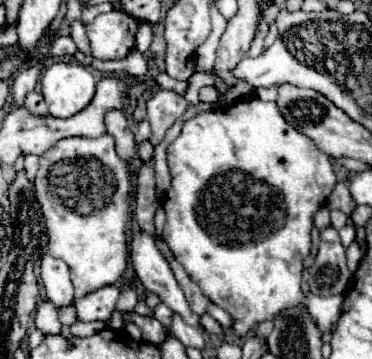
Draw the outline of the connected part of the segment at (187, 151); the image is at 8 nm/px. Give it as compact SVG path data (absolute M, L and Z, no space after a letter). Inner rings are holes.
M253 96L253 98L237 100L233 106L227 106L225 110L205 112L205 114L191 118L189 122L185 122L181 134L167 148L167 160L169 160L169 170L171 170L173 182L171 182L171 190L167 192L167 200L163 202L163 210L167 216L167 222L163 228L163 240L169 244L177 262L181 262L181 266L187 270L191 280L195 284L199 284L203 294L207 298L211 298L217 306L221 306L233 314L233 318L235 318L233 330L239 336L243 336L249 330L253 330L259 322L273 320L283 308L301 304L305 298L301 292L301 272L303 272L303 260L311 250L313 214L325 204L325 200L329 198L329 194L333 192L333 186L337 182L329 156L323 154L321 150L317 150L317 146L313 146L313 142L305 134L297 132L291 124L287 124L275 102L261 102L259 98Z

